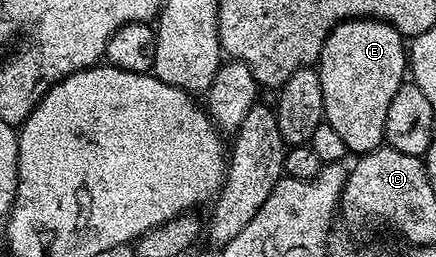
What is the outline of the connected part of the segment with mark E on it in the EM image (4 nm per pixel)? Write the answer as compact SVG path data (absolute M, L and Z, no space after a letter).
M347 18L340 22L321 44L319 73L325 105L324 121L331 128L335 128L335 132L339 132L350 155L366 154L384 143L387 109L395 92L404 85L403 76L405 74L406 77L409 66L403 42L404 37L388 22L377 18Z

